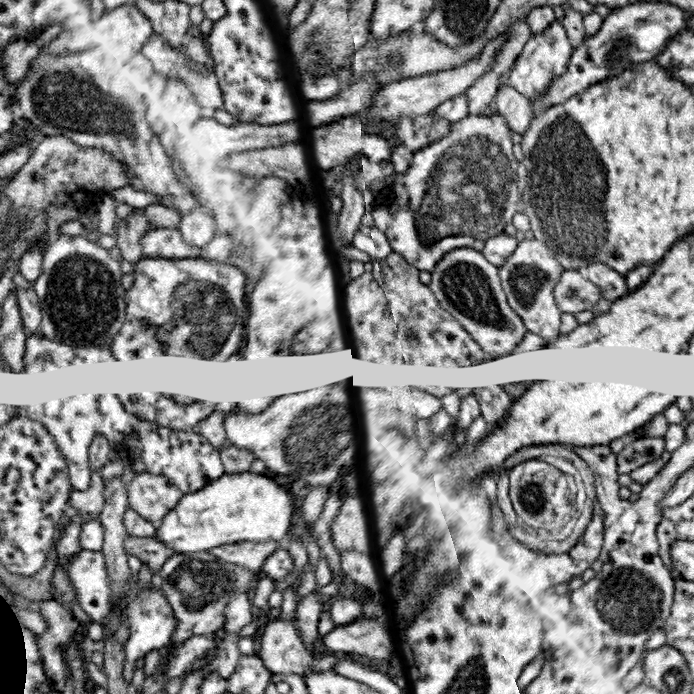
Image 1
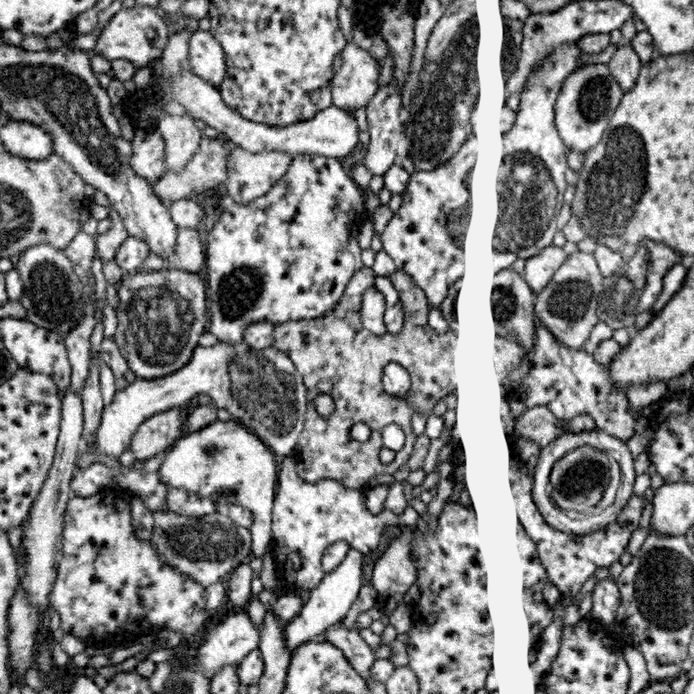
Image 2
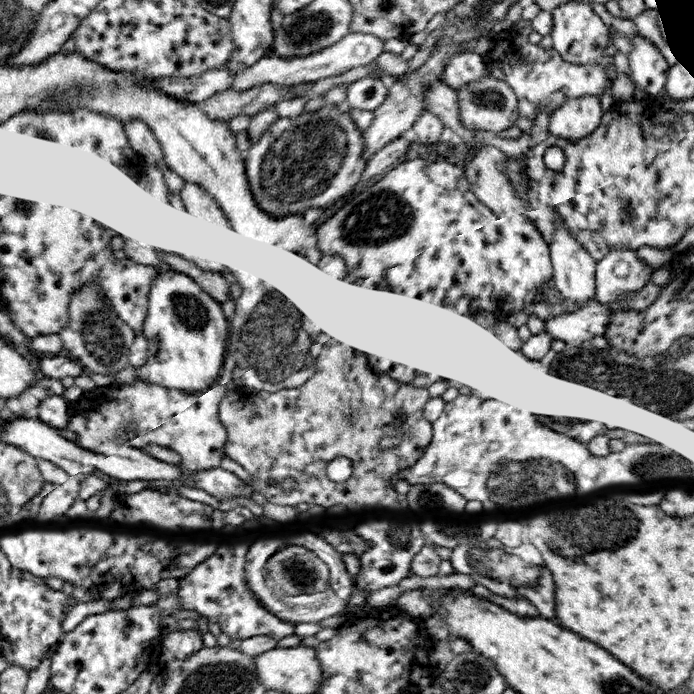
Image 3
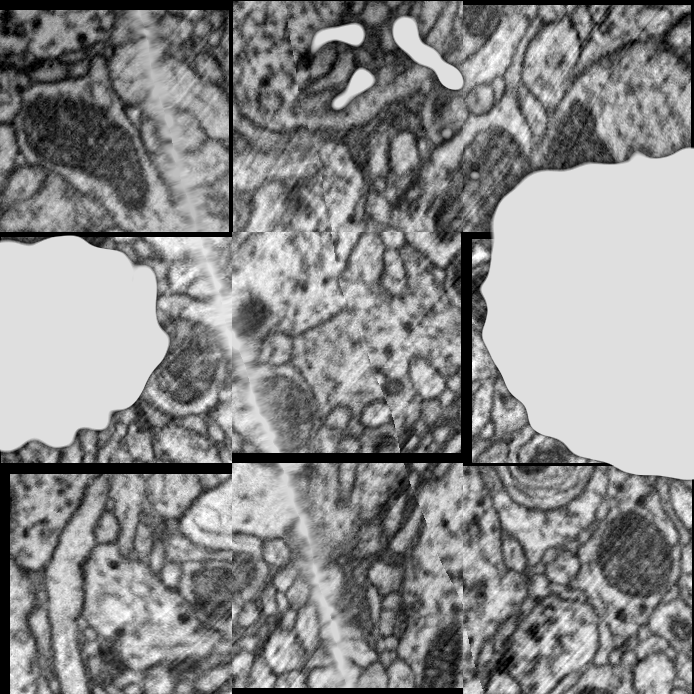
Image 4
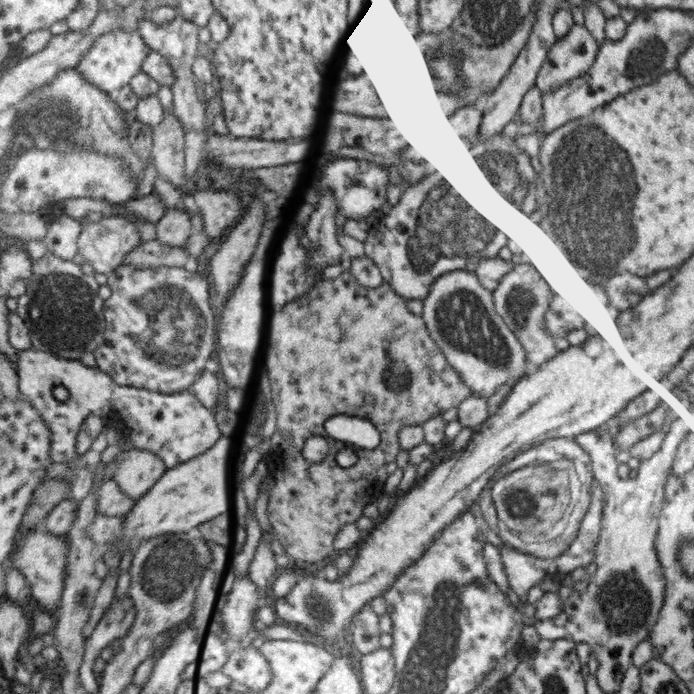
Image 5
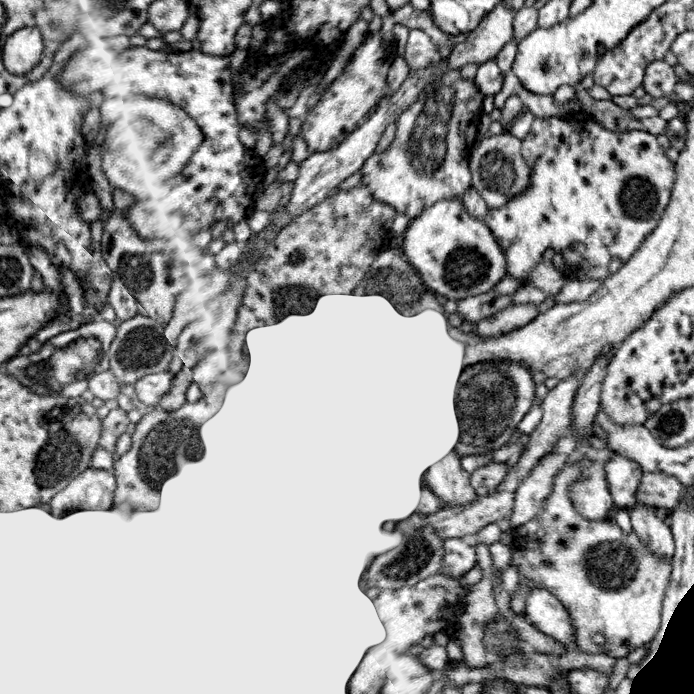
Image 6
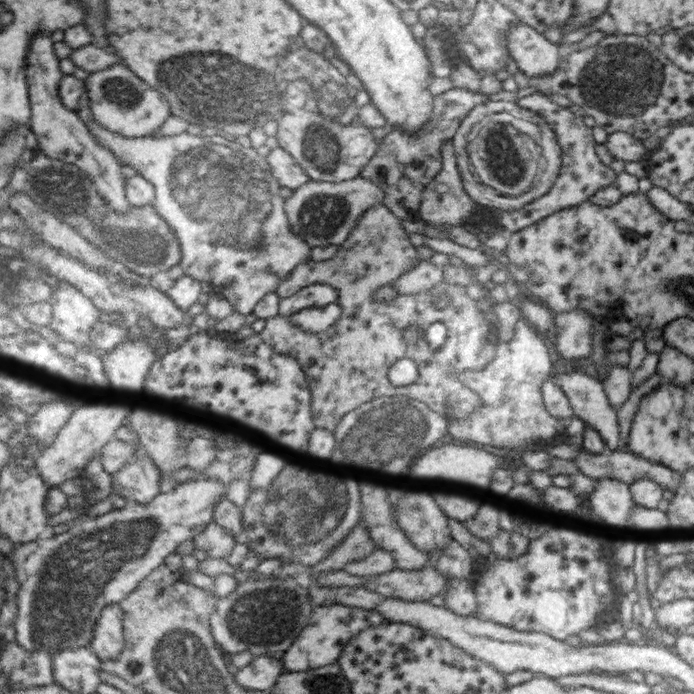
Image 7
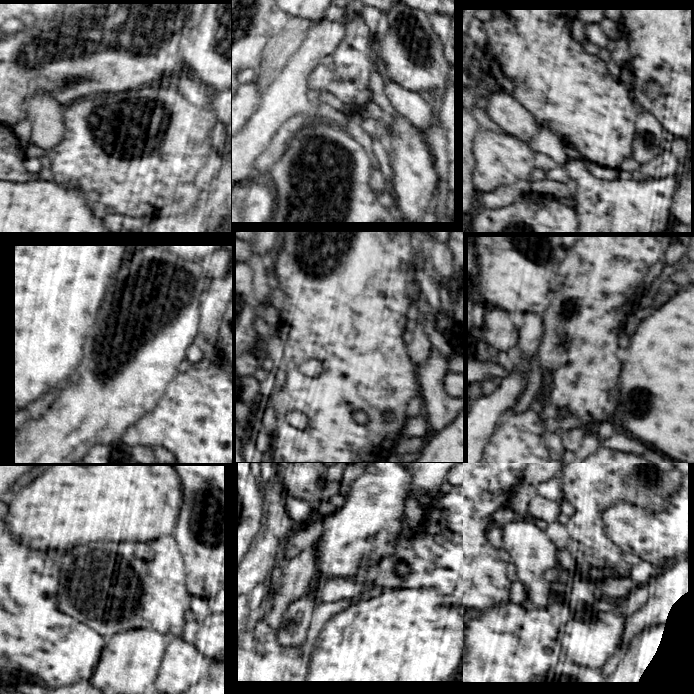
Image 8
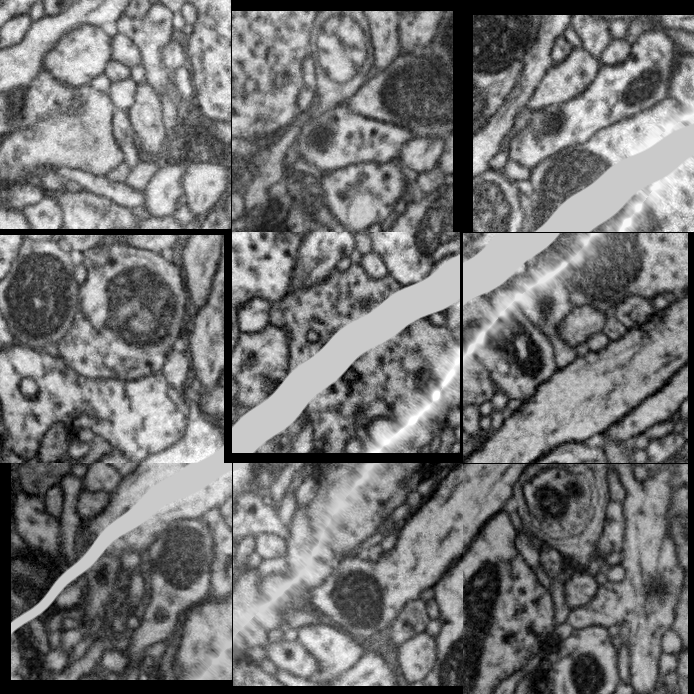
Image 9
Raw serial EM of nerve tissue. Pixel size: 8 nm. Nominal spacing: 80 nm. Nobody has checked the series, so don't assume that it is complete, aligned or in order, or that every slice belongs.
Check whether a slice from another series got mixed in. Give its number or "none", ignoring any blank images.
8

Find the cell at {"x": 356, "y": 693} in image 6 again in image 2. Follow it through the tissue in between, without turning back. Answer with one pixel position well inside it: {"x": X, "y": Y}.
{"x": 209, "y": 59}

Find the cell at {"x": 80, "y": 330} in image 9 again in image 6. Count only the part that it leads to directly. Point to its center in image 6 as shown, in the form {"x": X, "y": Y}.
{"x": 476, "y": 416}

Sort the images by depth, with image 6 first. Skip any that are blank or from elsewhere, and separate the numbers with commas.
6, 3, 2, 7, 4, 1, 5, 9

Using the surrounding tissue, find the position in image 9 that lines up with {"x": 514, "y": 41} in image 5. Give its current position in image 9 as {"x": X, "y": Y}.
{"x": 508, "y": 71}

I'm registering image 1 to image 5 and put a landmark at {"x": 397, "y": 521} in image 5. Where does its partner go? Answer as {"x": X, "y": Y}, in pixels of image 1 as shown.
{"x": 434, "y": 551}

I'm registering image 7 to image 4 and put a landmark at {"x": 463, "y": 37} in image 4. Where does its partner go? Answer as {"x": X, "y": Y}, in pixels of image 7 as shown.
{"x": 82, "y": 210}

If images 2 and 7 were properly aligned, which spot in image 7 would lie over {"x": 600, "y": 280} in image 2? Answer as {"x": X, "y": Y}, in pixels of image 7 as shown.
{"x": 307, "y": 110}

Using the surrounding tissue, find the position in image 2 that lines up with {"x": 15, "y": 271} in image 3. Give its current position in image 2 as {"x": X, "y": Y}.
{"x": 137, "y": 603}

